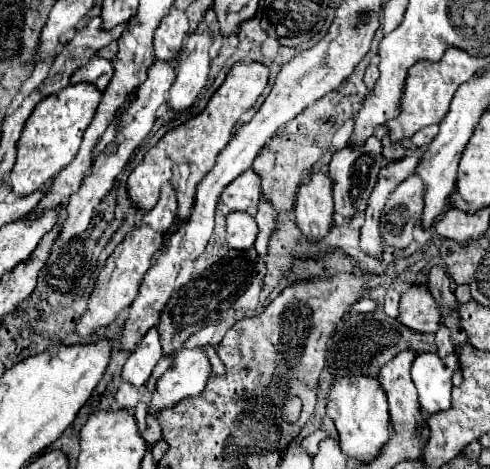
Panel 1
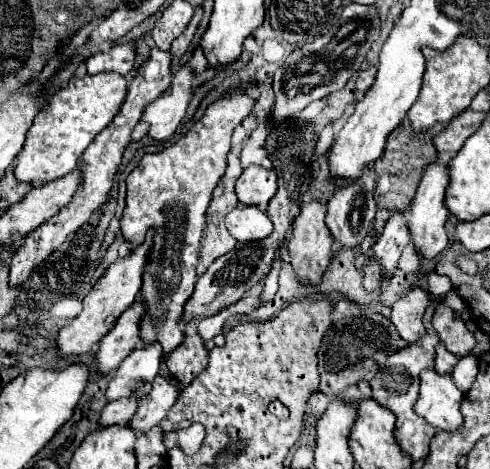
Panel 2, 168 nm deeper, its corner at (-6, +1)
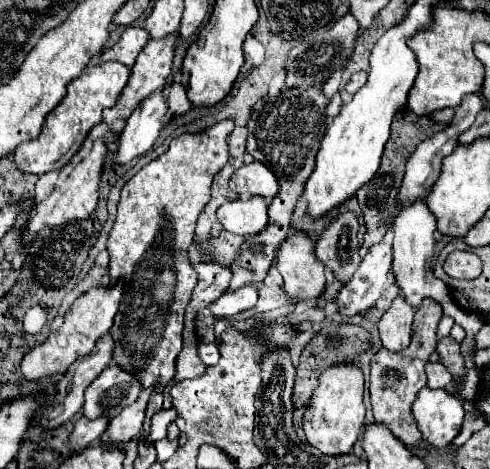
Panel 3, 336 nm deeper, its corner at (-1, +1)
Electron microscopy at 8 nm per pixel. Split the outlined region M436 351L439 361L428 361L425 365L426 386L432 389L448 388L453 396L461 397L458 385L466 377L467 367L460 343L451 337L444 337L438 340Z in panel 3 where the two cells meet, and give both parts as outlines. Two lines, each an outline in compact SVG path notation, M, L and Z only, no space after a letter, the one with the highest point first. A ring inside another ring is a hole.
M444 337L438 340L436 351L439 355L438 362L442 362L449 375L453 377L453 385L448 388L448 391L453 396L461 397L458 385L466 377L467 367L460 343L451 337Z
M428 361L425 365L425 373L427 377L426 386L432 389L446 389L453 385L453 377L449 375L447 368L442 362Z

